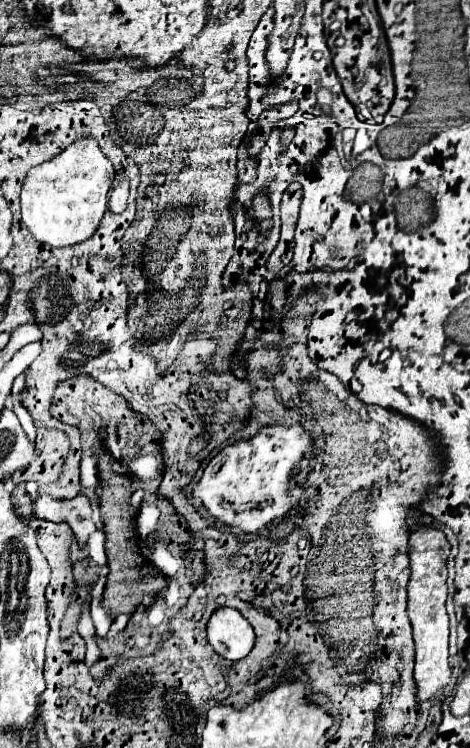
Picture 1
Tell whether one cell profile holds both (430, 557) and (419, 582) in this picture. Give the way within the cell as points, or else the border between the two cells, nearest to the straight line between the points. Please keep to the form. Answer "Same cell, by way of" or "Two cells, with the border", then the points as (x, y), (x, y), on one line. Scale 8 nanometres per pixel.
Same cell, by way of (428, 579)

